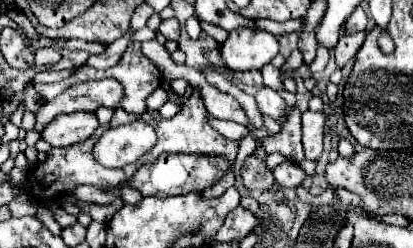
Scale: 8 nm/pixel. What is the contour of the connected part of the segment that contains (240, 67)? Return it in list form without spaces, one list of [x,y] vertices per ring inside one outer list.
[[[239,28],[229,34],[221,46],[221,58],[233,72],[255,70],[269,64],[279,54],[279,42],[273,34],[257,28]]]

